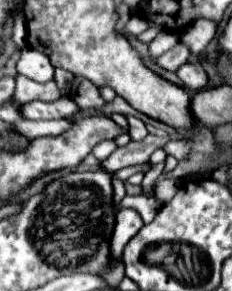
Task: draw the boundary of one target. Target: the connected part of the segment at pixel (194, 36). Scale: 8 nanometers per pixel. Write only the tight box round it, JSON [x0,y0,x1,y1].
[180,19,216,55]

